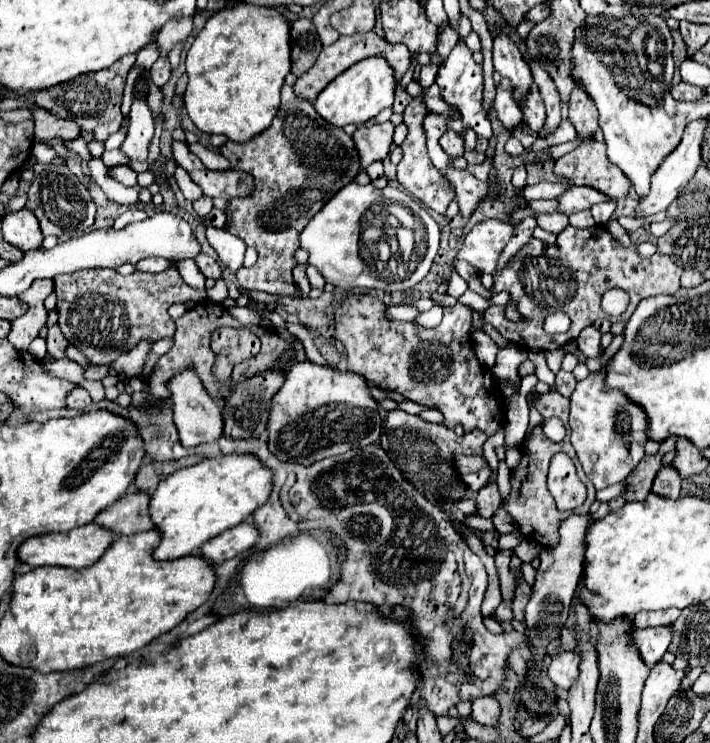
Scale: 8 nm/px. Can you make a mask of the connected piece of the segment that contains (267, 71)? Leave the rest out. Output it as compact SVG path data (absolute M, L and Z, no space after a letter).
M242 2L236 8L216 12L196 36L186 56L186 74L190 80L184 92L184 104L196 128L208 134L226 134L232 142L250 140L268 128L280 106L280 88L292 68L290 54L290 22L278 10Z

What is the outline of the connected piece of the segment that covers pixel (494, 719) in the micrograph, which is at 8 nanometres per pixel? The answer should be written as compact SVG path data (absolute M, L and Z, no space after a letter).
M490 696L472 700L472 718L484 726L496 726L500 718L500 702Z

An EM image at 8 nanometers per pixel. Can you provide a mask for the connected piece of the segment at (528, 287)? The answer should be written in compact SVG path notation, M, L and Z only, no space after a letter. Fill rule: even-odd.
M566 226L554 244L546 244L542 240L532 238L520 256L504 268L500 274L500 280L494 280L496 292L508 290L510 300L516 300L516 306L528 320L524 324L508 324L504 320L504 306L488 306L484 312L486 320L510 342L522 348L542 348L542 350L554 350L560 348L566 340L576 340L576 336L582 332L582 328L590 326L598 318L606 318L606 314L600 308L600 298L608 288L624 288L630 294L628 310L612 320L612 322L626 322L636 304L650 296L660 294L674 294L680 290L680 276L682 268L672 262L668 256L656 252L652 258L640 258L636 254L636 246L622 246L612 238L612 234L604 228L574 228ZM552 312L566 312L572 318L572 326L566 334L544 334L542 322Z

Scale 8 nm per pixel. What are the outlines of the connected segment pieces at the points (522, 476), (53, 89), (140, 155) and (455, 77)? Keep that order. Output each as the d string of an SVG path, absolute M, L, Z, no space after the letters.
M540 426L530 428L530 436L526 436L524 442L522 442L522 458L520 458L520 464L514 470L510 470L510 486L512 488L510 488L508 498L502 504L502 508L510 514L510 518L520 526L520 532L524 534L524 538L530 536L534 542L538 542L544 548L554 548L558 544L558 528L560 528L560 522L568 514L586 514L590 510L592 502L596 500L596 490L588 482L588 498L586 498L586 502L580 508L576 508L574 512L560 512L556 508L556 502L554 502L554 498L550 496L550 492L546 488L548 464L550 464L552 454L556 454L556 452L566 452L574 460L576 466L580 464L568 436L562 442L552 442L552 440L546 438L546 434L542 432Z
M124 56L120 58L116 64L112 64L106 70L100 72L88 72L82 74L74 80L44 88L44 90L36 90L30 94L30 98L40 106L46 108L52 116L58 118L70 118L80 126L80 136L86 142L104 142L112 132L118 132L120 124L122 124L122 92L124 92L124 80L126 74L130 72L130 68L134 66L136 56Z
M138 92L130 108L128 136L120 146L120 150L130 158L128 166L134 172L142 172L148 168L148 146L152 138L154 138L154 116L146 104L146 96L140 96Z
M458 42L456 48L450 52L450 56L444 60L444 64L438 70L436 76L436 84L440 86L440 92L444 96L446 102L454 104L464 120L464 126L470 126L480 138L492 138L492 128L490 128L490 120L486 114L486 108L482 104L482 92L484 92L484 80L482 80L482 66L478 66L472 60L472 52L468 50L468 46L464 42Z

